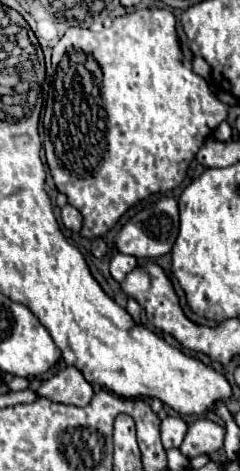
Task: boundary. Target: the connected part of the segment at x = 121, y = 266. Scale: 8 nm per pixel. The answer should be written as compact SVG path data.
M117 253L111 261L111 275L115 281L121 281L129 271L133 271L137 265L137 259L131 257L131 255L123 255L123 253Z

